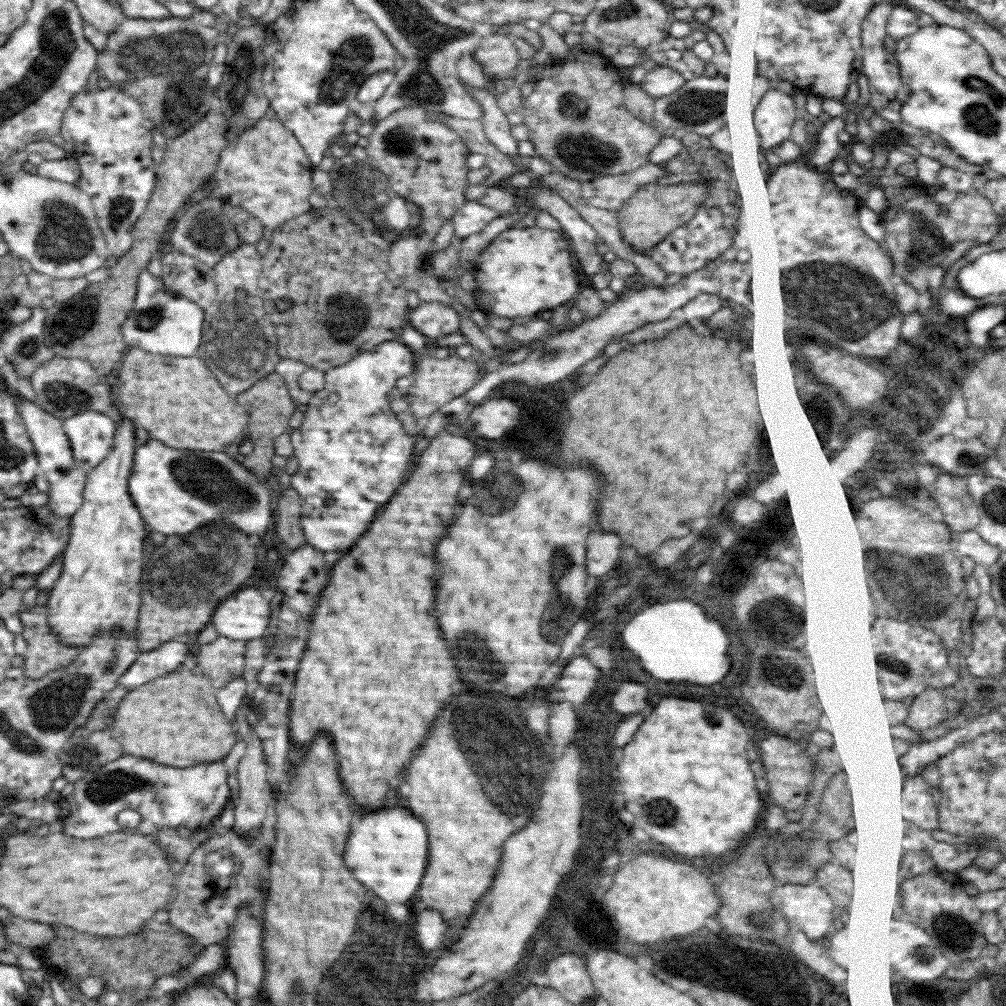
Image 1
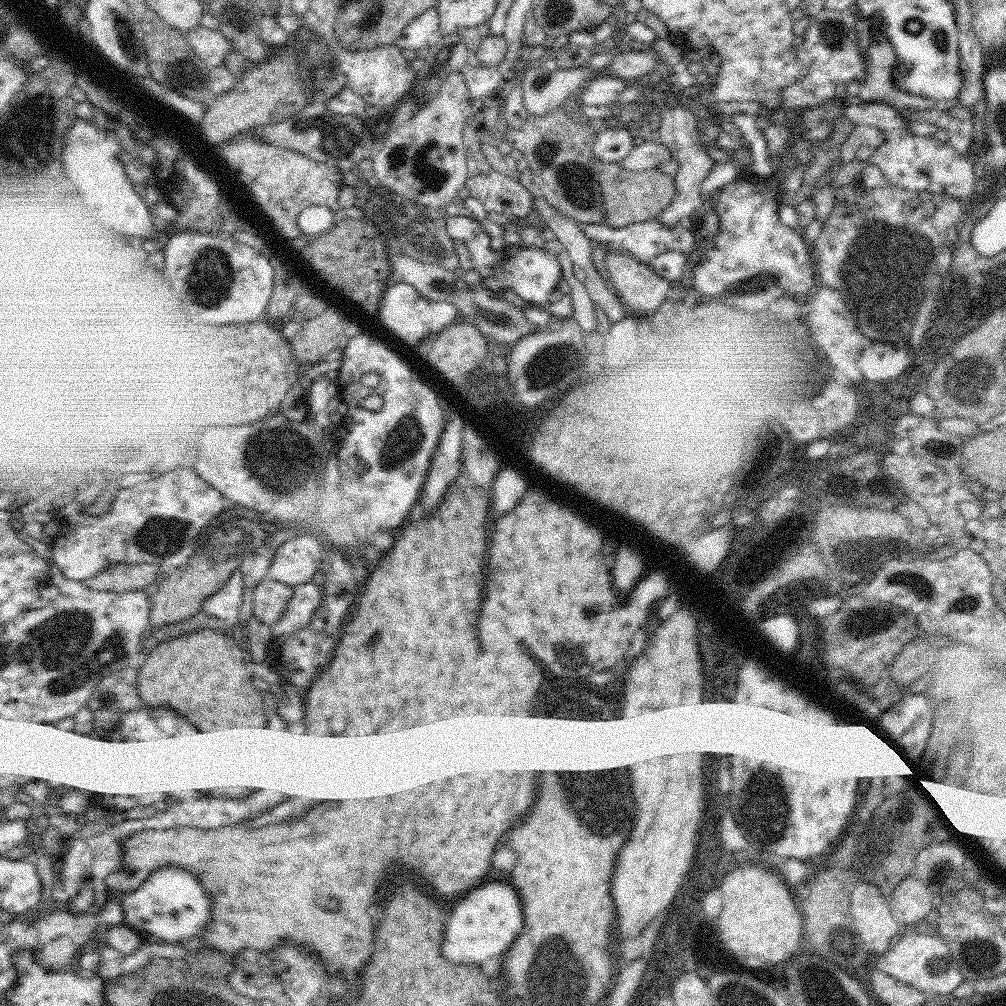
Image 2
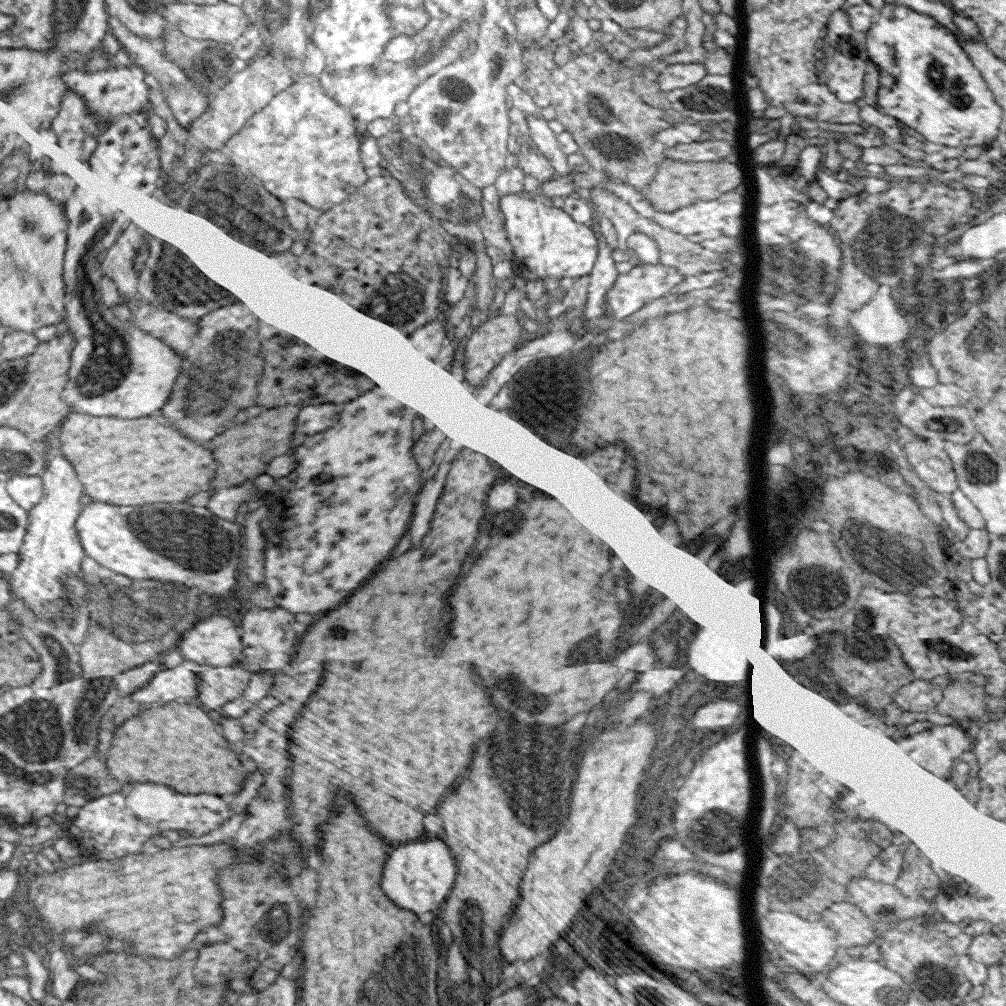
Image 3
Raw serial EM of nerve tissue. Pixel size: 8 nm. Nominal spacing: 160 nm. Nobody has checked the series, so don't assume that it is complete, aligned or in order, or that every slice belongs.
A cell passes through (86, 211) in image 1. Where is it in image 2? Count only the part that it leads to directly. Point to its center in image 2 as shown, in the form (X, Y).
(91, 160)

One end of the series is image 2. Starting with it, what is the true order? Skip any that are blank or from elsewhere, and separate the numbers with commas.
2, 3, 1

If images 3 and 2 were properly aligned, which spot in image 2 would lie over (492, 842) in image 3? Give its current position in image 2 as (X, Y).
(561, 850)

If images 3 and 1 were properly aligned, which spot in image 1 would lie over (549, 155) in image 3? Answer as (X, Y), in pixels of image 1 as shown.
(528, 177)

